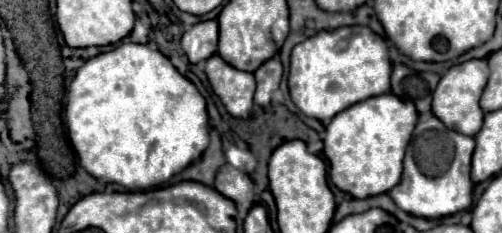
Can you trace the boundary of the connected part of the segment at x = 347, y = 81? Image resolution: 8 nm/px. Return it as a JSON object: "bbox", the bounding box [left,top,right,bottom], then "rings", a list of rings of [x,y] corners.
{"bbox":[288,26,390,122],"rings":[[[368,26],[322,30],[292,50],[288,72],[290,98],[306,116],[328,122],[356,102],[390,92],[390,70],[388,46]]]}

